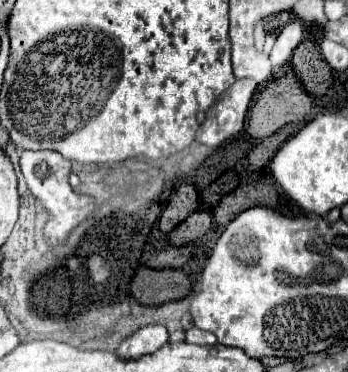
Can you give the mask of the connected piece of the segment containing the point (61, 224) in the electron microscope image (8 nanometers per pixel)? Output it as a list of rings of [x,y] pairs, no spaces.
[[[23,151],[21,153],[21,171],[23,171],[23,177],[27,181],[29,191],[43,203],[43,207],[51,215],[51,219],[45,225],[45,239],[53,247],[63,243],[69,237],[69,233],[83,219],[87,219],[89,213],[93,211],[93,207],[95,207],[93,197],[79,195],[71,189],[71,185],[69,185],[71,163],[67,159],[63,159],[63,155],[59,155],[59,153],[53,153],[53,151]]]

